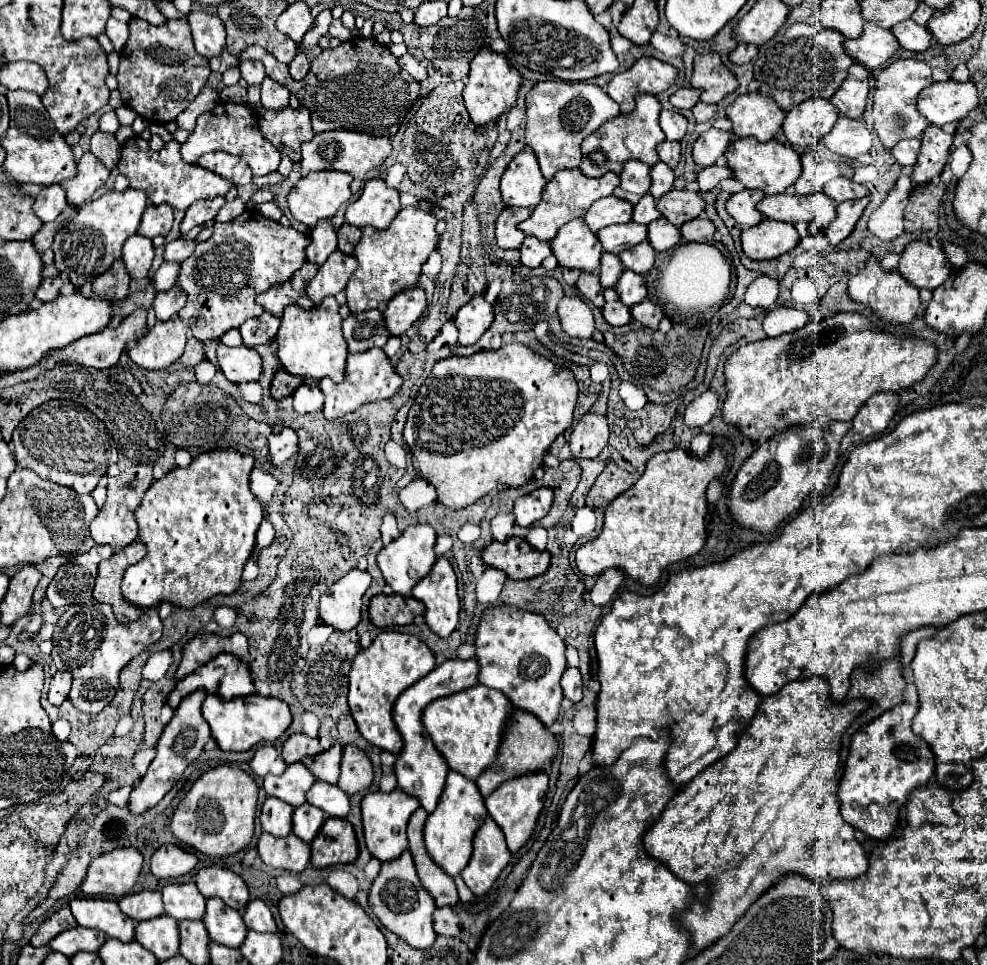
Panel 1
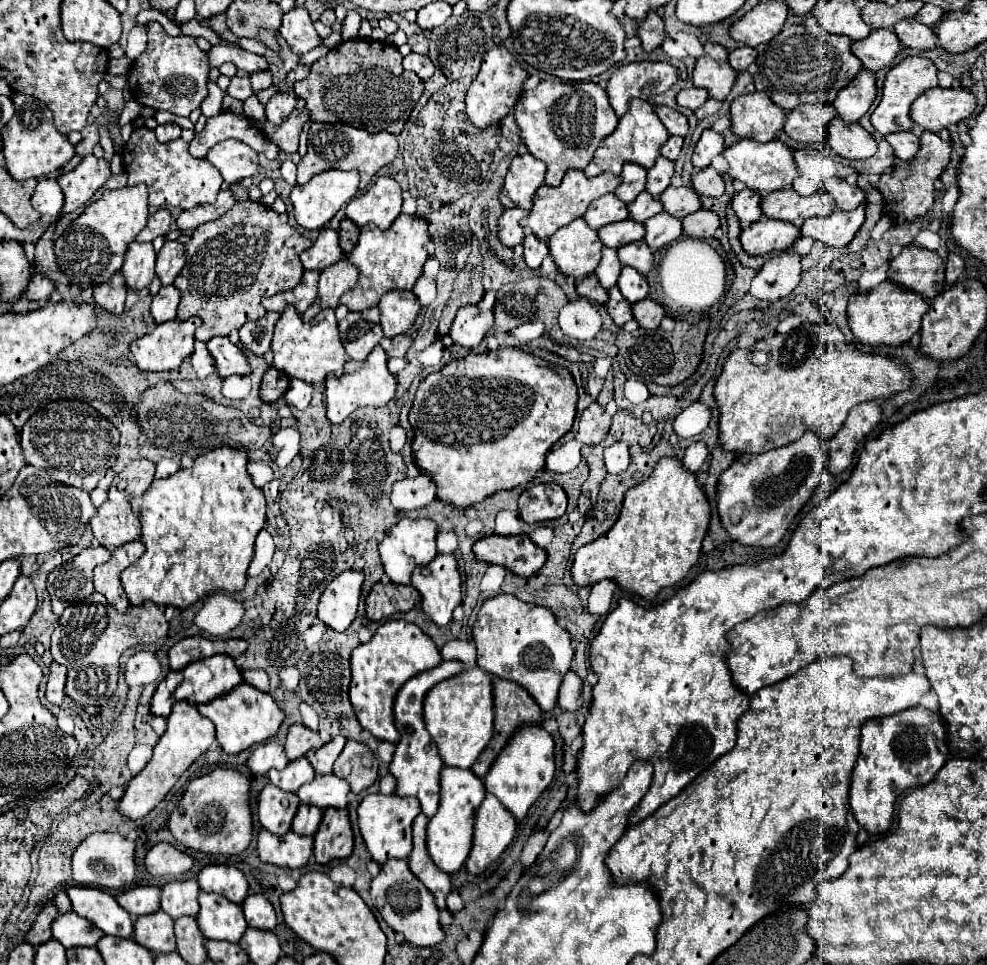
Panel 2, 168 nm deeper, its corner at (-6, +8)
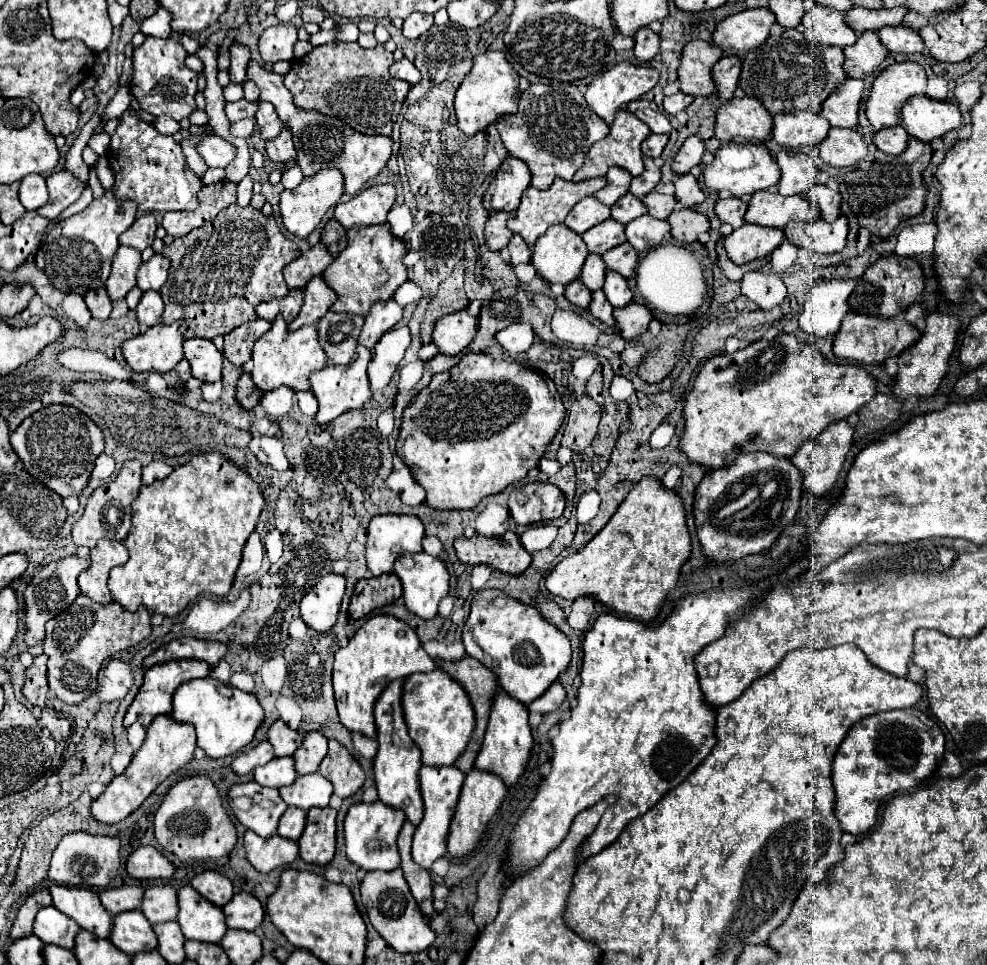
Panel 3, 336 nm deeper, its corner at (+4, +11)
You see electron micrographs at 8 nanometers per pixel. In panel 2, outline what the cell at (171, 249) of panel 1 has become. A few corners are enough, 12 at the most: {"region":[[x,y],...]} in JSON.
{"region":[[165,241],[157,253],[161,285],[175,281],[185,265],[185,245]]}

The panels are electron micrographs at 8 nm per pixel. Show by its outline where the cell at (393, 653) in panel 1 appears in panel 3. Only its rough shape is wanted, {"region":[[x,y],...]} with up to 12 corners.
{"region":[[371,616],[335,652],[339,720],[375,738],[385,686],[435,662],[395,616]]}

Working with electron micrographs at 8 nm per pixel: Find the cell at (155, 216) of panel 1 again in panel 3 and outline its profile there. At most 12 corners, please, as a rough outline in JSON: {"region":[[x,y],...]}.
{"region":[[143,214],[121,234],[123,246],[141,252],[153,244],[155,216]]}

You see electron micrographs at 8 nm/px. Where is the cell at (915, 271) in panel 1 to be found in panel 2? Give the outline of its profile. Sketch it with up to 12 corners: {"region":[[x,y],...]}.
{"region":[[907,245],[887,279],[933,299],[945,287],[937,251]]}

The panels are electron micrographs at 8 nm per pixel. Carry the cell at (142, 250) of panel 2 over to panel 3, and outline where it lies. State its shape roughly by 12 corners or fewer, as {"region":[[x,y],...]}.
{"region":[[119,246],[105,290],[113,302],[135,286],[141,252]]}

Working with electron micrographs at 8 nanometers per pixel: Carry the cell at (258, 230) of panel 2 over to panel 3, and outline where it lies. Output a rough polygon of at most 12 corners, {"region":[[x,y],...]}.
{"region":[[233,204],[163,248],[163,324],[225,336],[301,256]]}

